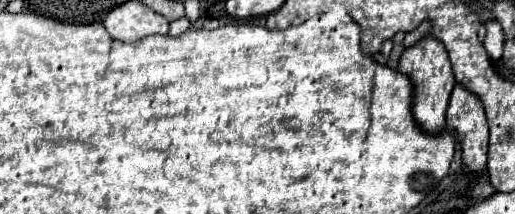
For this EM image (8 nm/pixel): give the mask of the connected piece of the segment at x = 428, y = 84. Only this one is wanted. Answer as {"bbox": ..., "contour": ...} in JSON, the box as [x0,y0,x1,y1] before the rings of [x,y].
{"bbox":[398,36,456,134],"contour":[[[432,36],[422,38],[418,44],[404,50],[398,70],[402,74],[406,74],[412,82],[412,90],[414,90],[412,116],[418,122],[420,130],[424,130],[426,134],[440,134],[446,128],[446,108],[448,108],[450,94],[456,86],[450,58],[448,58],[444,44]]]}

